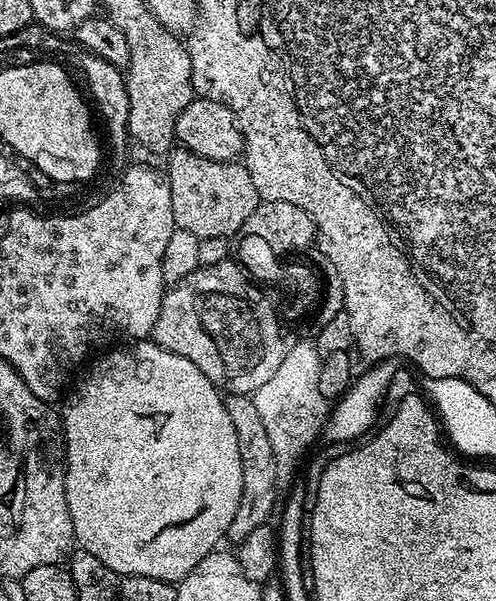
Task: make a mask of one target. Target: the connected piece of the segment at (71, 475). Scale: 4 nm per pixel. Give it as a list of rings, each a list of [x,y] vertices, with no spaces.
[[[137,340],[123,348],[112,348],[101,353],[96,363],[88,370],[88,375],[76,386],[72,395],[67,395],[68,403],[62,409],[62,429],[64,432],[64,452],[66,469],[66,504],[70,512],[72,527],[76,533],[79,549],[98,556],[106,568],[121,576],[137,574],[154,576],[154,580],[179,584],[206,555],[213,553],[216,546],[227,535],[230,520],[238,512],[242,500],[242,456],[238,456],[238,436],[234,424],[230,424],[230,412],[226,412],[221,391],[186,356],[178,356],[152,340]]]

